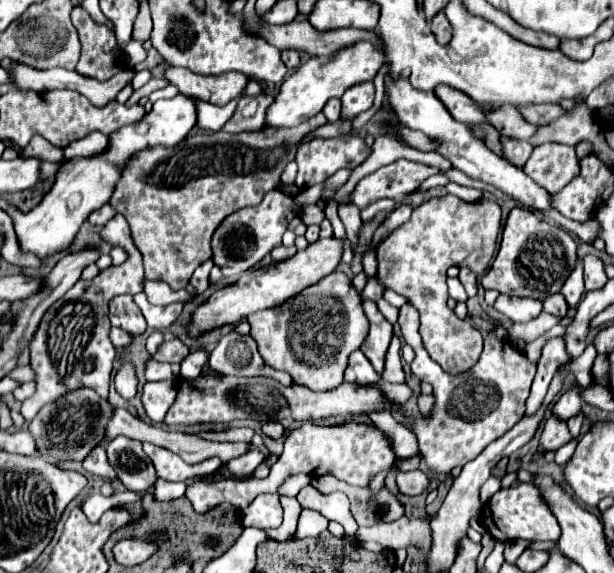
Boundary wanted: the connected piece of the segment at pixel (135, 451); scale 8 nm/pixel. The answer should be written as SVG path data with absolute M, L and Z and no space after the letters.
M116 436L112 442L108 442L106 450L108 460L118 472L118 478L122 480L126 490L144 494L154 486L156 470L152 460L144 454L142 442L126 436Z

